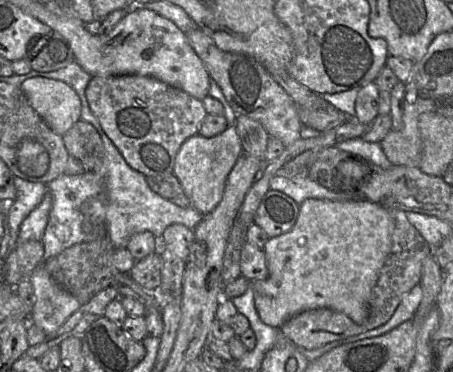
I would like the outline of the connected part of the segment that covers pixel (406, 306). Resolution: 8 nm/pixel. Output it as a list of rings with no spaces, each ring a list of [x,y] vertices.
[[[417,284],[402,299],[402,301],[396,308],[394,314],[385,324],[373,330],[369,330],[367,332],[342,339],[343,343],[341,343],[340,346],[343,344],[352,343],[367,338],[377,337],[389,332],[393,328],[399,326],[400,324],[404,323],[405,321],[413,317],[413,315],[417,311],[417,308],[420,305],[422,298],[423,298],[422,287],[420,284]]]

